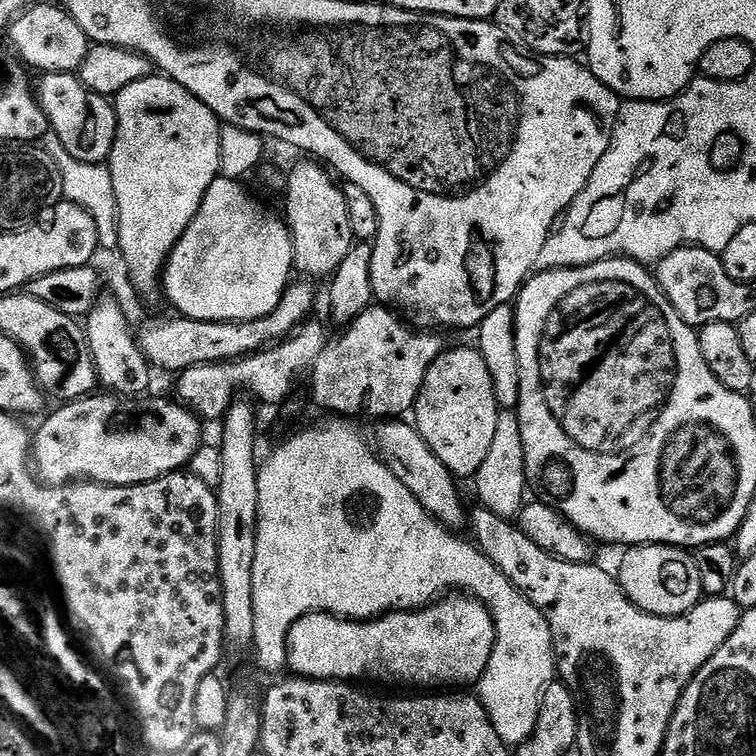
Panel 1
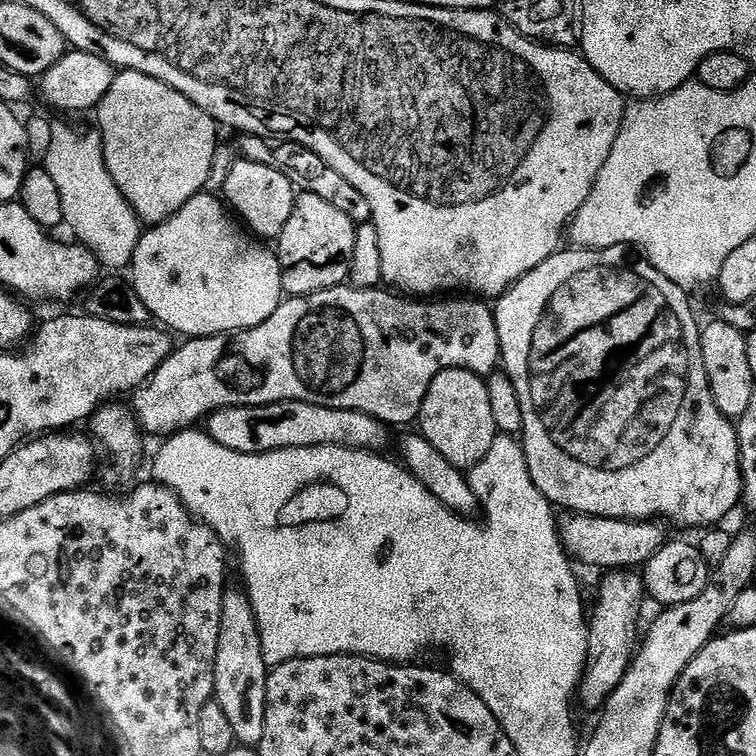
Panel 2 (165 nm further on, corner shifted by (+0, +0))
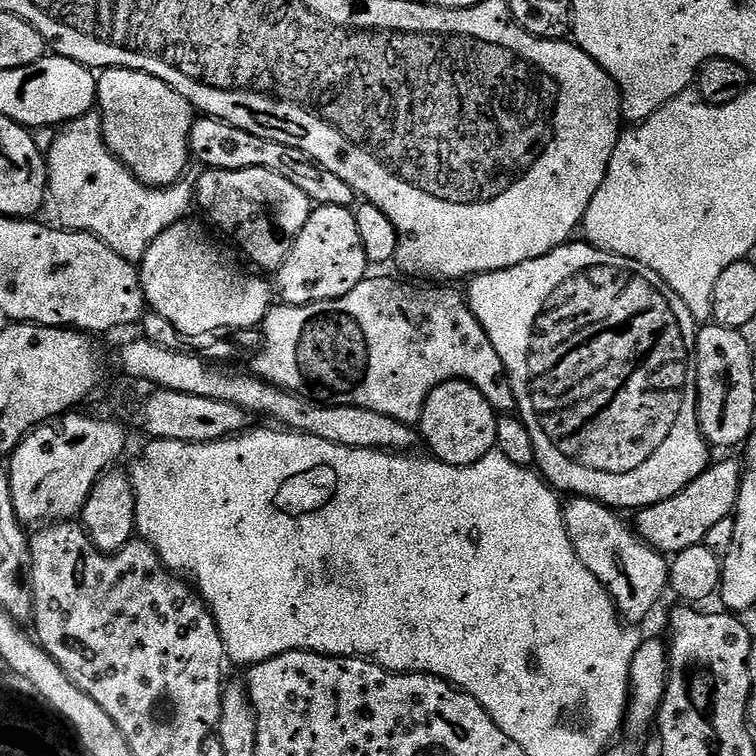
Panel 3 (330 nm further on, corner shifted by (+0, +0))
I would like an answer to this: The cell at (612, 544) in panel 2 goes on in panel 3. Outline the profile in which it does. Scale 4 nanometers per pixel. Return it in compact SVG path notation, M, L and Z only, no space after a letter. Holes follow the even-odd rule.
M720 460L717 464L715 461L701 476L694 478L690 486L674 494L674 498L666 498L666 502L639 509L634 519L636 535L661 554L675 554L690 550L690 546L695 544L702 544L713 526L735 513L741 475L741 461Z

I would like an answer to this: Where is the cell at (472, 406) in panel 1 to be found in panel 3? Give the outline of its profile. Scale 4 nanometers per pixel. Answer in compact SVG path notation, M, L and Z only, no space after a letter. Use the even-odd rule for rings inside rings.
M448 380L444 384L439 384L430 394L430 398L426 398L426 406L420 415L418 432L423 443L424 440L428 443L428 448L432 451L429 453L435 459L450 466L470 466L496 448L497 419L496 409L490 406L490 402L486 402L486 398L482 398L482 394L473 384L467 384L465 380Z

